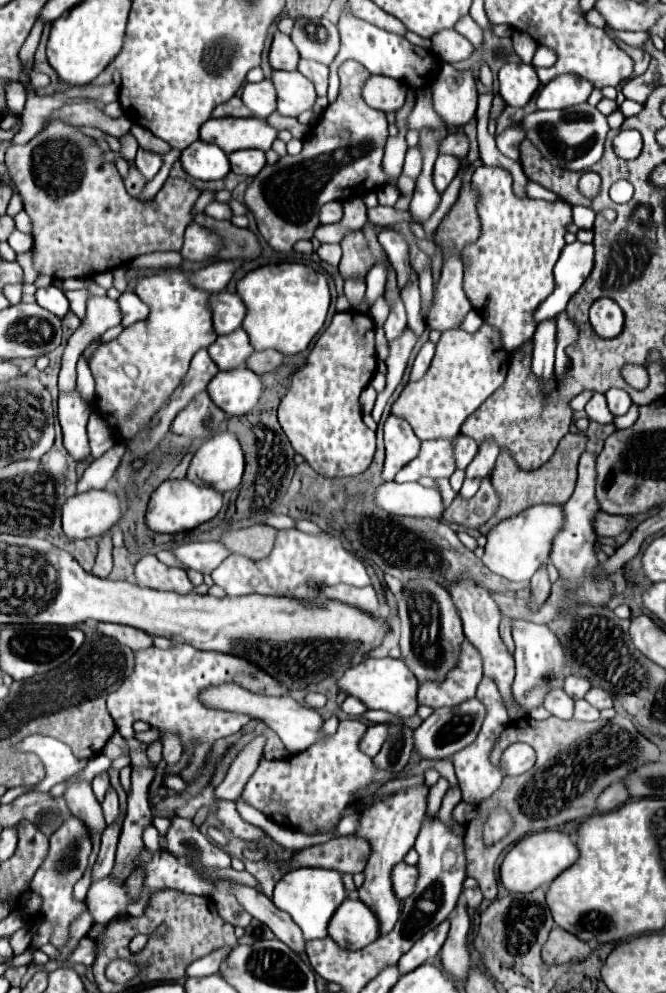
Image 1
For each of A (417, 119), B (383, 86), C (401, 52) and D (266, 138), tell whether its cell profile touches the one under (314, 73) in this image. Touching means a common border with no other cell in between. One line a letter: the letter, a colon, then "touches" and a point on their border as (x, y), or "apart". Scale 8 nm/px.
A: apart
B: apart
C: touches (327, 81)
D: apart

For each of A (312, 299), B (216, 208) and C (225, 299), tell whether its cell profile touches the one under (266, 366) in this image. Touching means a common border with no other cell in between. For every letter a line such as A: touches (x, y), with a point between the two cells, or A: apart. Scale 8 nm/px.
A: touches (272, 349)
B: apart
C: apart

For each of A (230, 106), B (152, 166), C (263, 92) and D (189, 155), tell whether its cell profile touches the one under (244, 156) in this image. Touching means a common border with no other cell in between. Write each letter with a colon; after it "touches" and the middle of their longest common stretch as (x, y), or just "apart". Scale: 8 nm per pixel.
A: apart
B: apart
C: apart
D: touches (229, 162)

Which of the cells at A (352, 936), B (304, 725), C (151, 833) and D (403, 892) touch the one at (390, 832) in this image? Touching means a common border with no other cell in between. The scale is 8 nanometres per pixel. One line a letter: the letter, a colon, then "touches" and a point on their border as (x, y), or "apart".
A: touches (372, 911)
B: apart
C: apart
D: touches (392, 882)

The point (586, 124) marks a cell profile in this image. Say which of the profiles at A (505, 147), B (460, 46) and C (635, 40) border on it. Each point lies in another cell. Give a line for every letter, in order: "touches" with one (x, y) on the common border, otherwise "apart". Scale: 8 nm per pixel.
A: touches (521, 130)
B: apart
C: apart

